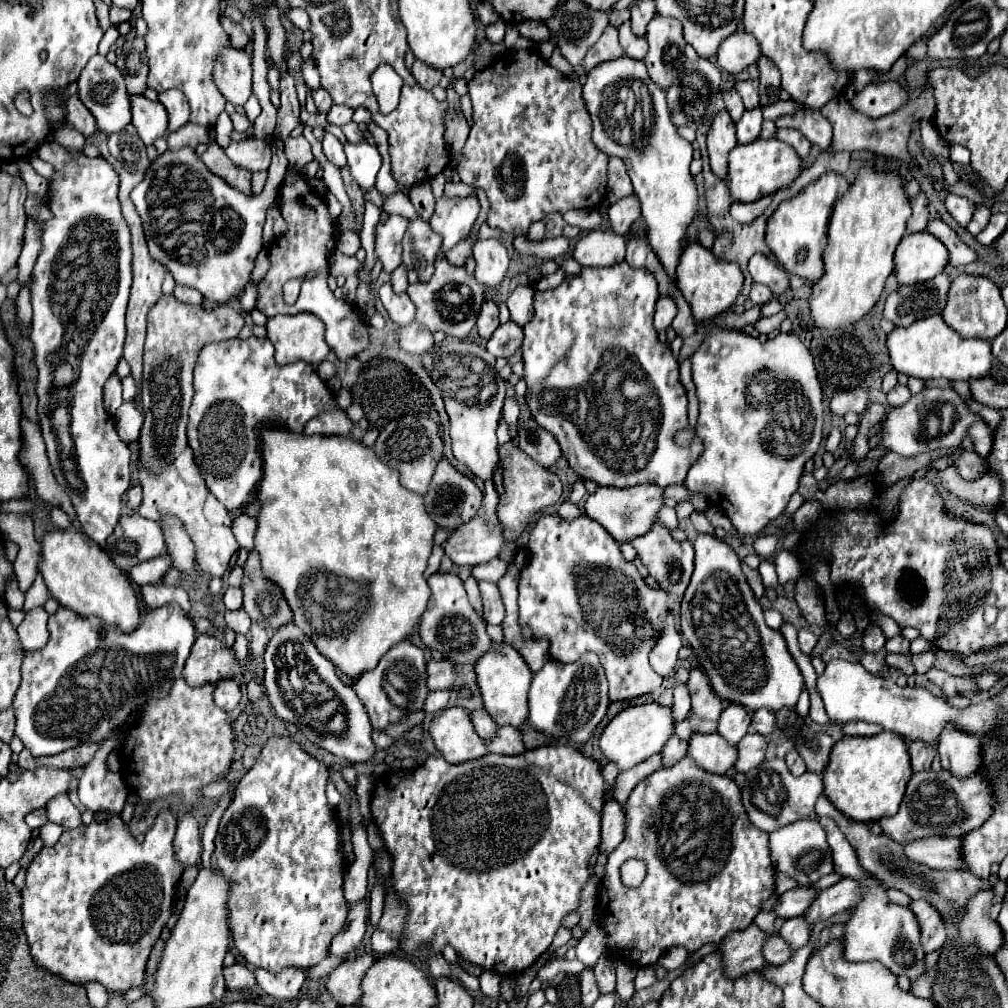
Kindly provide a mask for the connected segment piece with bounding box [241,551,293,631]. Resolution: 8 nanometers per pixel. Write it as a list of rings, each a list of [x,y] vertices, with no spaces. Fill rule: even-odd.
[[[257,551],[249,553],[249,559],[243,569],[245,577],[241,589],[243,589],[243,609],[247,611],[247,615],[269,631],[275,631],[283,623],[289,623],[293,619],[293,613],[287,601],[283,599],[281,589],[263,577]]]

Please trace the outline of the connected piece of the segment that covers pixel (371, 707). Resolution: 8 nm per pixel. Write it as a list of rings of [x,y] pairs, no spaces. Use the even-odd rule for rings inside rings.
[[[399,641],[381,657],[379,665],[371,673],[361,673],[361,677],[353,681],[353,689],[361,697],[371,725],[379,731],[383,731],[389,723],[409,715],[411,711],[421,711],[421,705],[429,693],[423,649],[411,641]]]

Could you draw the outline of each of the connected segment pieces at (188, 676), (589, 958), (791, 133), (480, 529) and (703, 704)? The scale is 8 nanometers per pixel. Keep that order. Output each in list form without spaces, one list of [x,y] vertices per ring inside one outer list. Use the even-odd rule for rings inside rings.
[[[197,635],[195,645],[191,649],[191,655],[185,661],[183,679],[187,685],[205,685],[205,683],[217,683],[223,677],[249,677],[255,671],[253,661],[249,659],[247,669],[241,669],[235,661],[235,653],[219,651],[221,641],[211,635]]]
[[[597,920],[591,924],[577,945],[577,959],[587,967],[595,967],[599,957],[605,952],[605,935]]]
[[[777,129],[775,137],[777,137],[779,141],[789,143],[789,145],[797,151],[797,155],[799,155],[801,159],[805,159],[805,157],[809,155],[811,143],[809,143],[809,141],[807,141],[807,139],[797,131],[797,129]]]
[[[491,481],[485,483],[485,505],[483,509],[477,513],[477,517],[459,527],[457,531],[451,533],[451,537],[447,539],[445,543],[445,553],[451,557],[451,561],[455,565],[465,565],[465,567],[475,567],[475,565],[481,565],[481,563],[487,563],[491,559],[495,559],[499,553],[501,553],[501,545],[503,545],[503,533],[501,533],[501,523],[497,519],[497,513],[495,513],[495,507],[497,507],[497,491],[493,487]]]
[[[691,669],[689,673],[691,675],[689,675],[689,681],[687,681],[687,687],[689,687],[689,693],[691,693],[691,701],[693,701],[693,713],[699,719],[717,721],[721,711],[723,711],[721,699],[717,697],[717,693],[713,693],[709,679],[705,677],[703,671]]]

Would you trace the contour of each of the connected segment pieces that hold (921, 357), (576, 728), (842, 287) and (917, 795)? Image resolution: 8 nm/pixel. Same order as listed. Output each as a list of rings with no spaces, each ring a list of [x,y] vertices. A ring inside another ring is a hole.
[[[941,315],[927,317],[925,321],[915,321],[909,327],[895,327],[887,335],[887,349],[891,357],[891,365],[897,373],[905,373],[909,377],[919,379],[939,379],[945,377],[949,381],[957,379],[973,379],[989,375],[993,365],[991,343],[983,339],[965,339],[957,331],[953,331]]]
[[[585,653],[581,657],[581,661],[567,663],[567,665],[549,659],[543,665],[543,669],[533,675],[531,689],[529,689],[529,719],[527,721],[533,729],[537,729],[541,733],[549,733],[549,735],[555,735],[555,737],[569,737],[577,745],[583,745],[591,737],[597,723],[603,719],[607,707],[609,707],[607,679],[605,679],[603,665],[601,665],[601,661],[595,653]]]
[[[861,169],[857,181],[837,201],[823,253],[825,273],[811,287],[809,311],[815,327],[841,329],[863,319],[879,301],[887,277],[893,273],[895,247],[905,235],[905,223],[911,217],[911,205],[901,177],[895,173],[877,173]]]
[[[945,769],[921,771],[913,773],[909,779],[899,813],[895,817],[881,819],[879,825],[883,833],[899,845],[925,837],[961,837],[985,823],[985,817],[993,813],[993,801],[997,801],[997,797],[993,797],[993,785],[985,781],[981,773],[969,779],[957,779]]]

